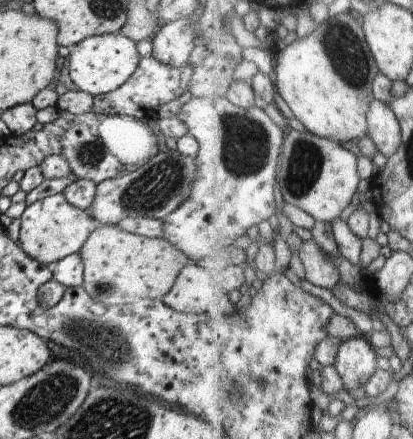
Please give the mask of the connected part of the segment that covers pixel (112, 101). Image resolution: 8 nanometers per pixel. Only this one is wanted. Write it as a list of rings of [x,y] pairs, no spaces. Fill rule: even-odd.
[[[145,56],[140,60],[139,66],[125,84],[107,94],[93,97],[93,113],[97,114],[127,114],[129,116],[146,120],[155,116],[161,104],[167,104],[174,98],[184,99],[191,94],[191,80],[193,79],[195,62],[173,68],[167,64],[157,62],[152,56]]]

